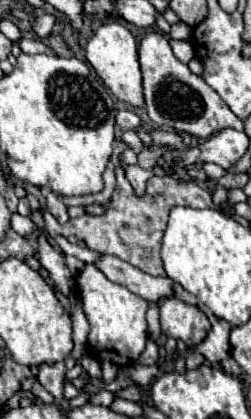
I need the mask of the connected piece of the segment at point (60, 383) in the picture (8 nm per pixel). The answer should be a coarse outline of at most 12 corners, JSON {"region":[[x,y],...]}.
{"region":[[42,363],[38,371],[40,385],[62,401],[66,367]]}

